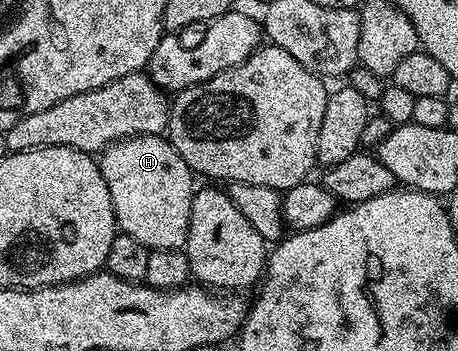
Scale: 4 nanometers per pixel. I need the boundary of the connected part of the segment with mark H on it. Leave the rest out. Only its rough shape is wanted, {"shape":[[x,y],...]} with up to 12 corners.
{"shape":[[163,135],[101,152],[118,230],[187,246],[193,172]]}

